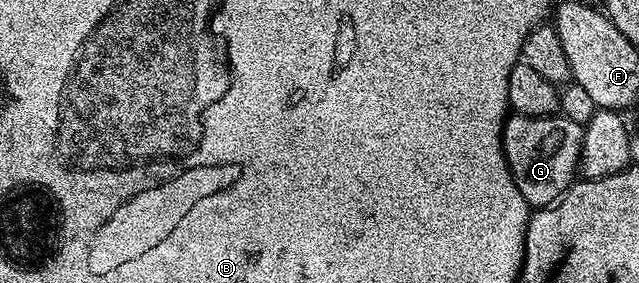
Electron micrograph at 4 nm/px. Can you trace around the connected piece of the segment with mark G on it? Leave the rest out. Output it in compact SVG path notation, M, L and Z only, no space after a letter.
M524 113L508 116L503 131L503 154L528 206L545 209L559 201L575 184L579 173L579 144L583 126L562 115L527 117Z

